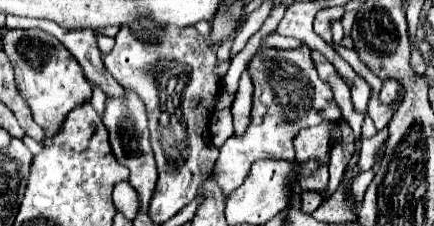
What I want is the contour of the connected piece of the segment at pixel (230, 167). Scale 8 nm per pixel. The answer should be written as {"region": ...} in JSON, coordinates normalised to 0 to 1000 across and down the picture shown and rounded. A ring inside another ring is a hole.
{"region":[[[691,199],[687,217],[599,208],[599,226],[571,270],[567,305],[585,376],[576,544],[558,606],[535,597],[512,642],[512,677],[488,757],[488,792],[516,872],[558,819],[576,730],[590,704],[677,712],[677,606],[691,588],[691,571],[737,553],[747,535],[779,535],[788,518],[779,465],[765,447],[770,429],[760,385],[733,341],[705,199]]]}

